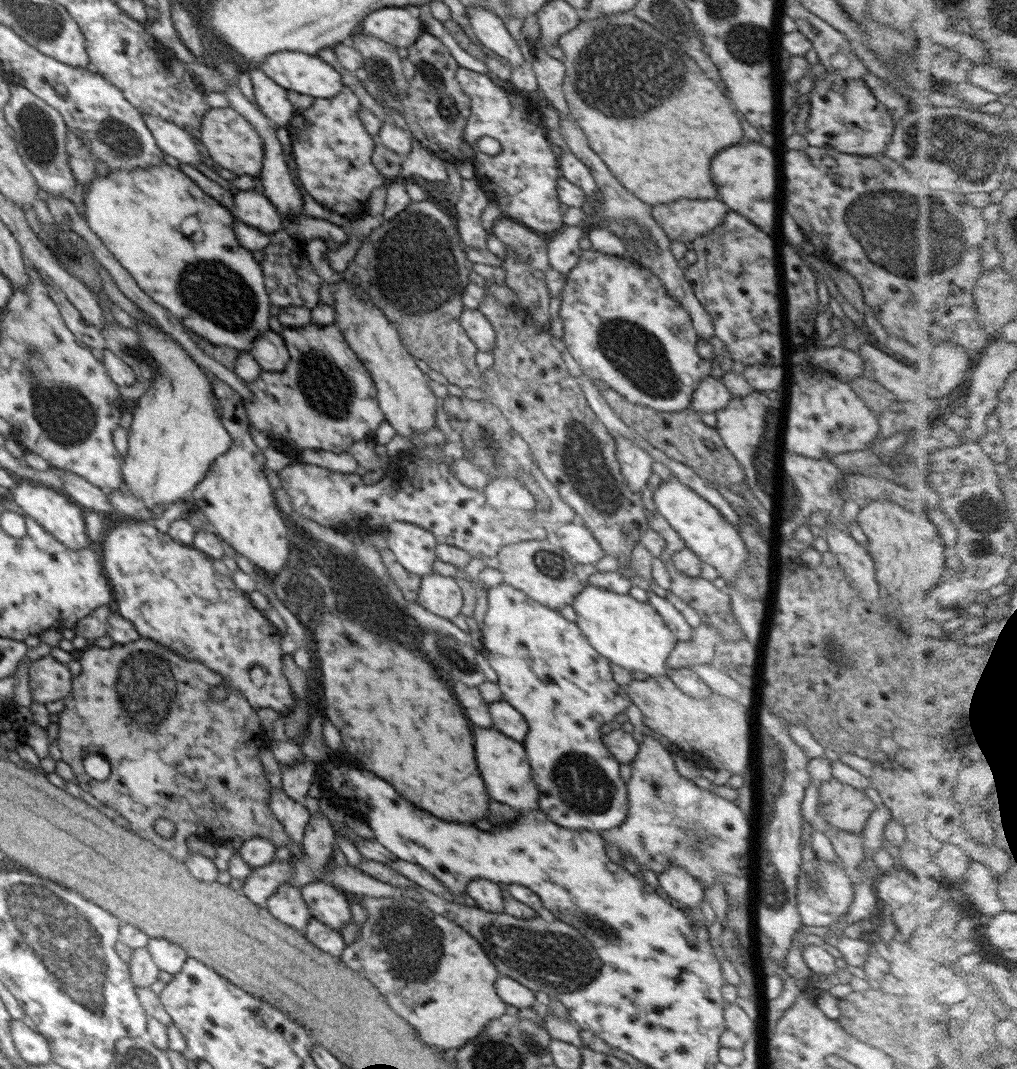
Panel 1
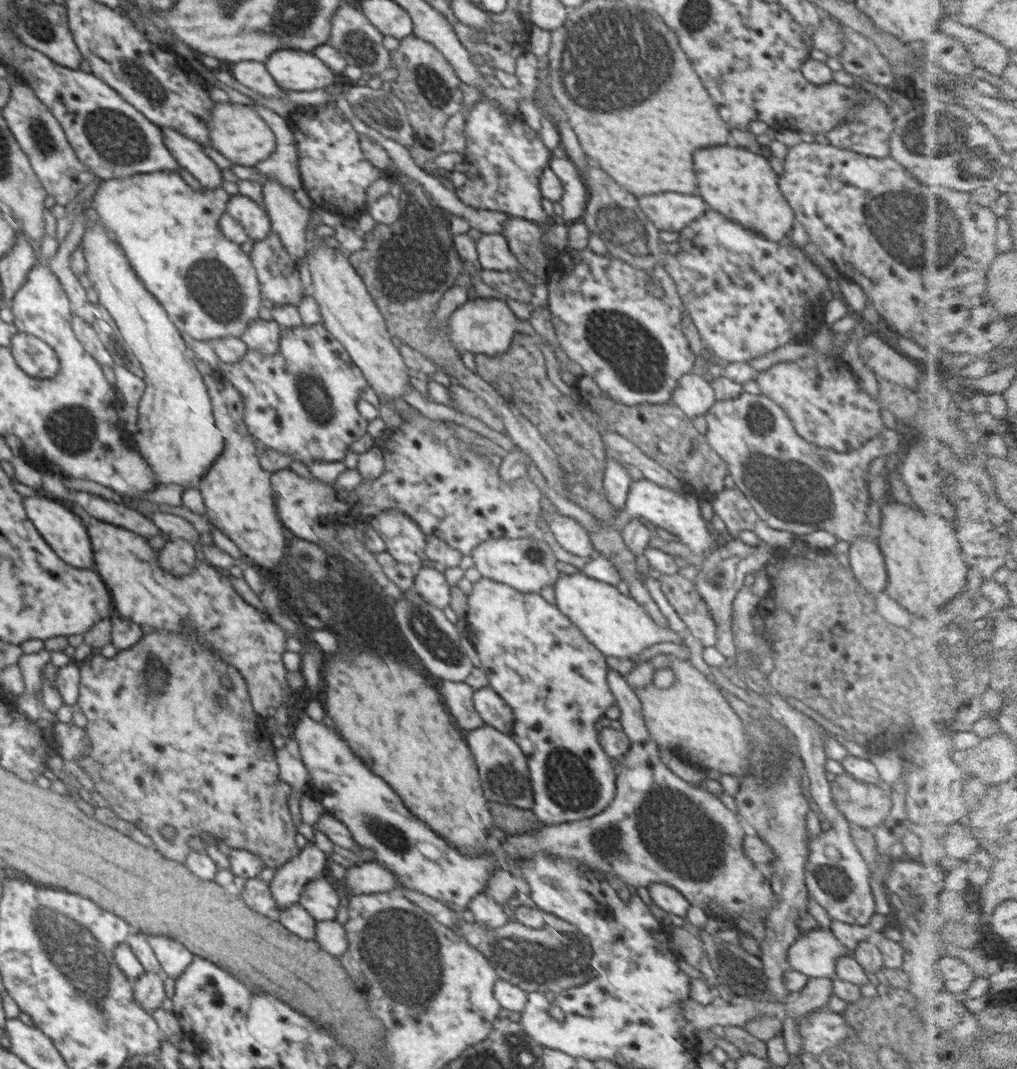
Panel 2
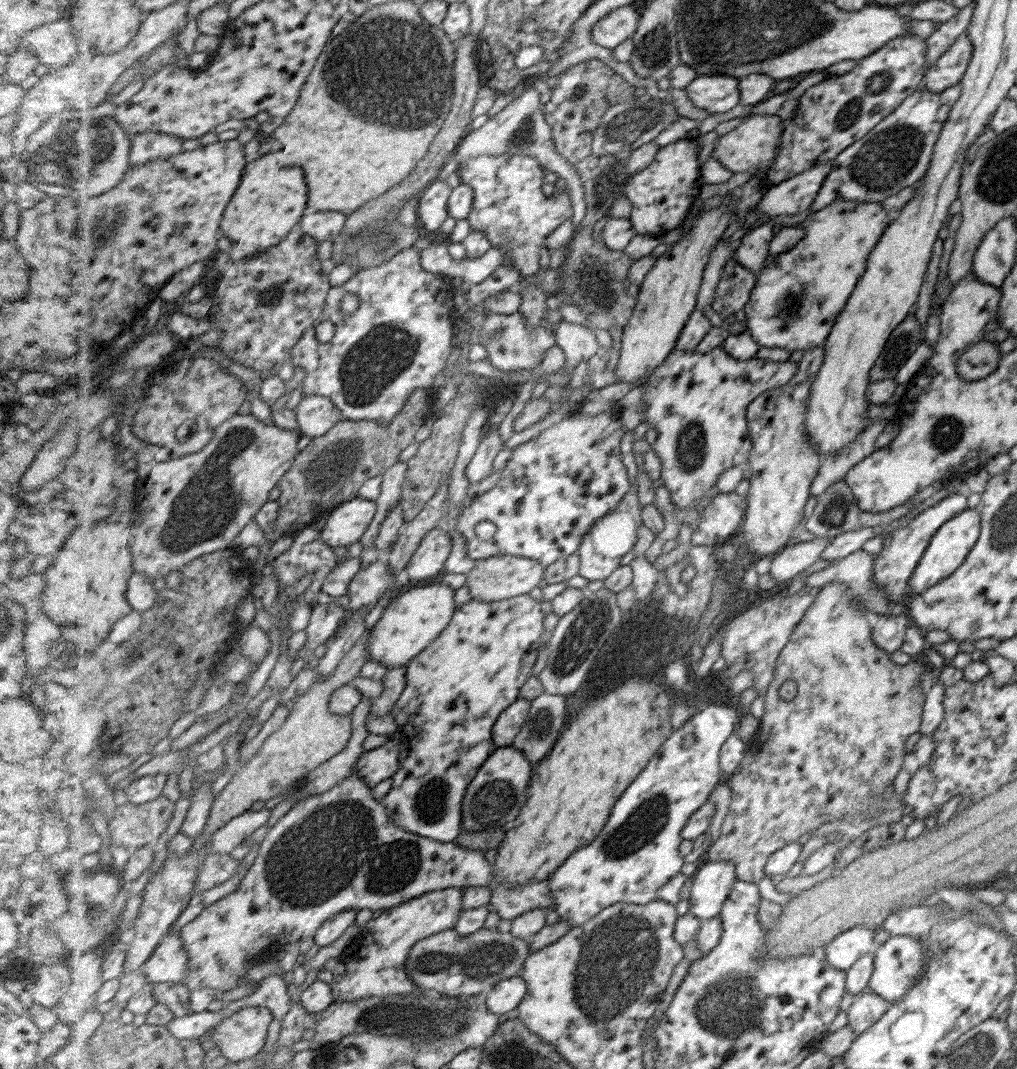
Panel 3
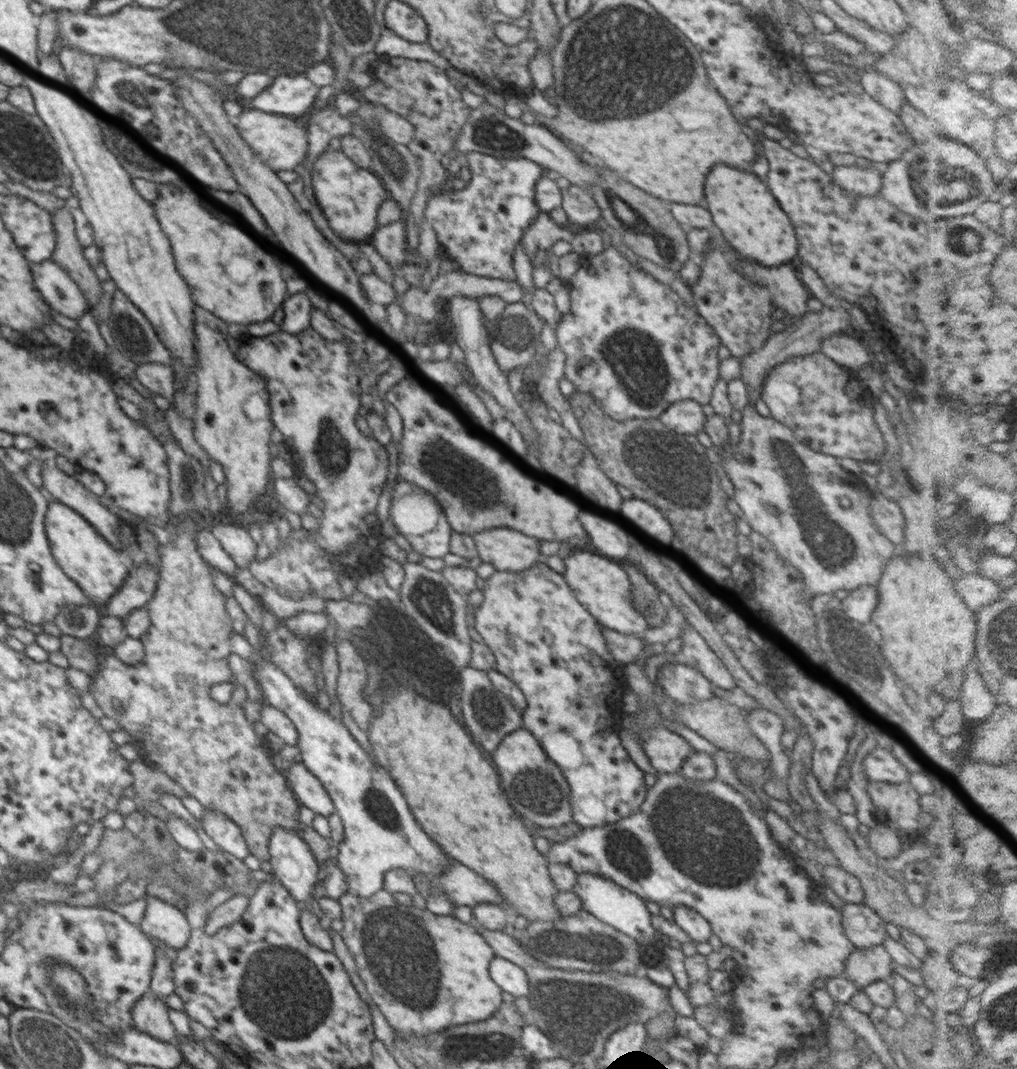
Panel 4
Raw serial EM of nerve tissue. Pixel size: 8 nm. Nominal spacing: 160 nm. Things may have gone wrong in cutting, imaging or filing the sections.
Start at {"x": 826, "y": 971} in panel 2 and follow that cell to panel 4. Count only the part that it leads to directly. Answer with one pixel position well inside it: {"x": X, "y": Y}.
{"x": 866, "y": 930}

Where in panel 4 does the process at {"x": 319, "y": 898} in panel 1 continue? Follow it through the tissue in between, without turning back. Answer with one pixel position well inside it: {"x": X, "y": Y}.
{"x": 291, "y": 861}

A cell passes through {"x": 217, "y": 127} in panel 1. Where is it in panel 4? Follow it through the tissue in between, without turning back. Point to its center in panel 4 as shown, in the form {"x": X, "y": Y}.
{"x": 283, "y": 143}

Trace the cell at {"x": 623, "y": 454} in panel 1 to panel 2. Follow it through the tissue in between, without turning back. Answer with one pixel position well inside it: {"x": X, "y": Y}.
{"x": 617, "y": 485}

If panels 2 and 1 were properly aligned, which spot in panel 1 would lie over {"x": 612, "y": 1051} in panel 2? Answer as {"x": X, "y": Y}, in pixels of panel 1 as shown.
{"x": 621, "y": 1045}

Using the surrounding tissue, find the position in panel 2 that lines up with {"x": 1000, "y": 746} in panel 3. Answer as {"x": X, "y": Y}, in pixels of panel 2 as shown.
{"x": 17, "y": 742}

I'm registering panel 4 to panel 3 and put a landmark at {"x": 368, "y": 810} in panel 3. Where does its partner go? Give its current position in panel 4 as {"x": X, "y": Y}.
{"x": 652, "y": 790}

